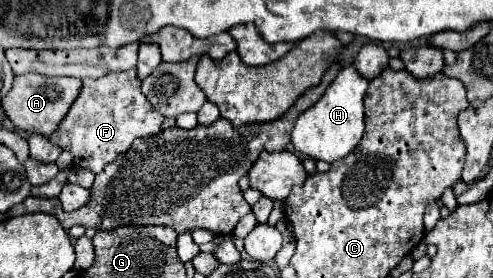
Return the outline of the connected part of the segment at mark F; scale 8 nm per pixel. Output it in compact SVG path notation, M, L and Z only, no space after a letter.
M131 68L125 72L111 72L97 80L83 80L83 90L77 102L73 102L69 114L49 140L69 150L77 168L87 168L99 174L105 164L127 152L135 138L157 134L161 130L161 122L163 116L157 114L151 102L141 94L141 80L137 78L137 70Z

